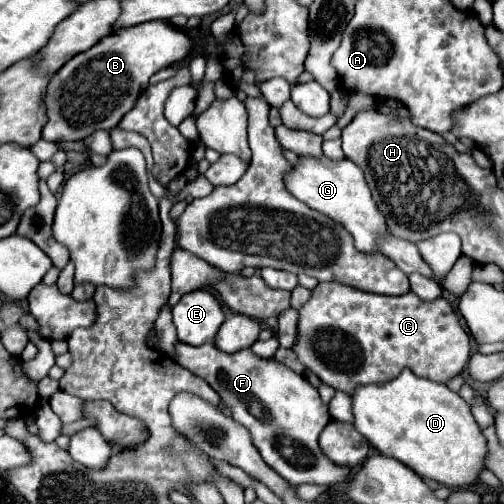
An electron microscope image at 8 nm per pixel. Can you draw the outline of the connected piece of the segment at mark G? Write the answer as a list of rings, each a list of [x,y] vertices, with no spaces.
[[[325,156],[321,158],[301,158],[297,166],[289,172],[287,180],[287,190],[303,200],[307,206],[313,210],[329,216],[331,220],[339,222],[347,232],[355,238],[355,248],[365,254],[375,254],[379,252],[379,244],[387,232],[387,220],[383,220],[383,214],[379,214],[377,204],[371,198],[371,190],[367,188],[367,182],[363,178],[363,172],[357,164],[351,160],[329,160]]]

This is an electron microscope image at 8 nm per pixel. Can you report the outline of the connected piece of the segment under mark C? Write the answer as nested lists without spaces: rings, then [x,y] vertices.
[[[321,282],[315,286],[313,296],[307,300],[307,304],[299,310],[299,334],[293,350],[297,358],[325,384],[351,396],[357,386],[389,382],[397,378],[403,368],[409,368],[415,376],[447,384],[467,366],[471,344],[467,332],[459,324],[457,314],[445,298],[423,302],[413,292],[403,296],[381,296],[361,292],[337,282]]]

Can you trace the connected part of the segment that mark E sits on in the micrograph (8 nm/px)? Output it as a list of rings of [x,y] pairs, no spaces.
[[[207,290],[189,292],[173,306],[173,324],[177,328],[177,338],[191,346],[213,342],[223,320],[223,306]]]

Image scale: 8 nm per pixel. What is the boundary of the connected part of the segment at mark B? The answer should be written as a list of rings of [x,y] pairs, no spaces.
[[[159,20],[133,28],[121,28],[109,36],[103,36],[103,40],[73,56],[57,74],[53,74],[43,100],[47,112],[43,138],[51,142],[55,142],[53,138],[85,140],[95,130],[111,130],[135,106],[135,100],[147,86],[149,78],[157,70],[181,62],[189,50],[189,36]]]

